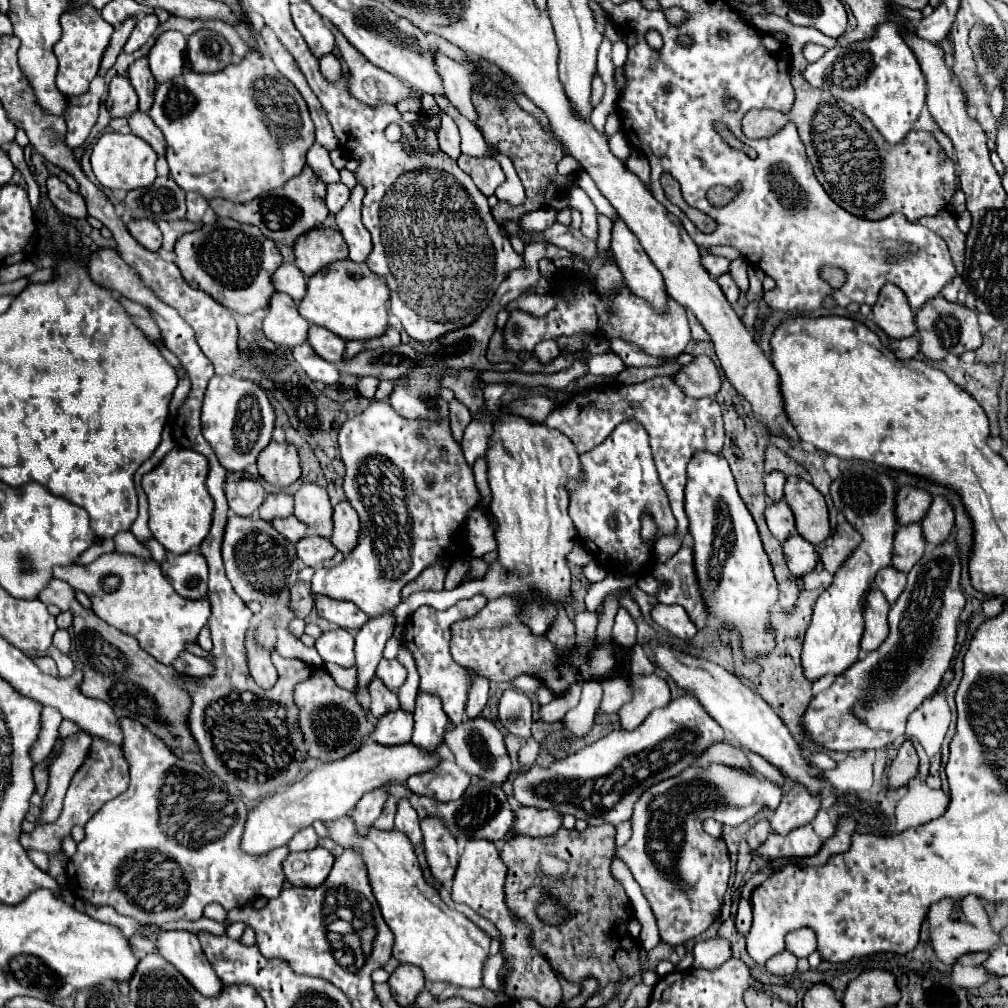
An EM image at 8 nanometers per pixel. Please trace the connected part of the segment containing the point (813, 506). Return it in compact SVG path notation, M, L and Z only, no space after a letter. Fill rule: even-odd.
M788 477L784 487L784 501L796 517L796 531L810 541L820 545L830 535L828 509L822 493L802 477Z

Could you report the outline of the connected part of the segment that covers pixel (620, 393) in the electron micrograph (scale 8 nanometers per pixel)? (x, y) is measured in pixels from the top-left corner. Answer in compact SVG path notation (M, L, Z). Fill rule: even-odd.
M652 377L636 385L590 387L586 391L574 393L564 405L556 407L544 419L544 425L548 429L564 433L576 445L578 453L586 453L592 451L598 443L602 443L616 429L616 425L632 419L642 423L650 435L654 463L677 521L675 535L662 536L656 543L656 561L664 563L680 549L684 535L688 531L688 519L684 513L684 485L686 485L688 461L698 451L720 453L724 447L722 411L712 397L702 397L702 399L686 397L680 391L680 387L676 387L672 377Z

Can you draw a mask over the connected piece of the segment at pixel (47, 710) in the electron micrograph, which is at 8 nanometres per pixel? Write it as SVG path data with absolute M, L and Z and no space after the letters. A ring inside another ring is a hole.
M44 707L44 711L42 711L42 733L40 733L36 749L32 751L34 763L40 763L48 755L48 751L52 749L52 745L58 737L60 723L62 723L62 715L56 713L54 707Z

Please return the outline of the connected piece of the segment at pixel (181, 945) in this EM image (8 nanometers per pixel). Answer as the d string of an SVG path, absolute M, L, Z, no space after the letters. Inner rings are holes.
M164 931L156 943L158 953L172 963L192 987L204 997L218 997L224 989L212 965L208 963L196 933L190 931Z

